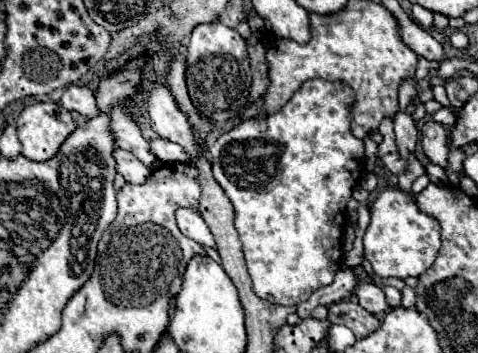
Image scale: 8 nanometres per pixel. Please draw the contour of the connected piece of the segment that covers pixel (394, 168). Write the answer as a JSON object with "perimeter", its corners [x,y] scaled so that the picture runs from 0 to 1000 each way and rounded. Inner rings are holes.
{"perimeter":[[[808,436],[799,453],[803,453],[808,476],[812,476],[820,493],[841,493],[841,487],[849,487],[849,453],[845,453],[837,436]]]}

